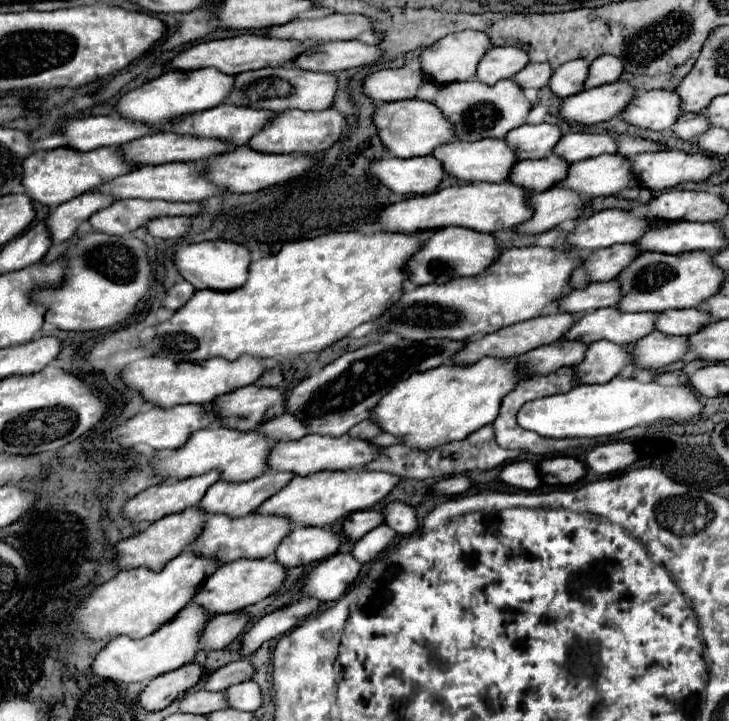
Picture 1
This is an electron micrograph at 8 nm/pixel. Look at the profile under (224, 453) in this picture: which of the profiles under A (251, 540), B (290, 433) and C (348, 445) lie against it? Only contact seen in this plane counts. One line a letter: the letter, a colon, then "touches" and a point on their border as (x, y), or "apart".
A: apart
B: touches (268, 436)
C: touches (269, 455)

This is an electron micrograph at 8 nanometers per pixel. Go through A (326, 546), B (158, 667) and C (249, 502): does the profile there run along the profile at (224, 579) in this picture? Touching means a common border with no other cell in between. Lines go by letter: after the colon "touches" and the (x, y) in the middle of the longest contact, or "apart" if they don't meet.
A: touches (279, 562)
B: touches (203, 607)
C: apart

